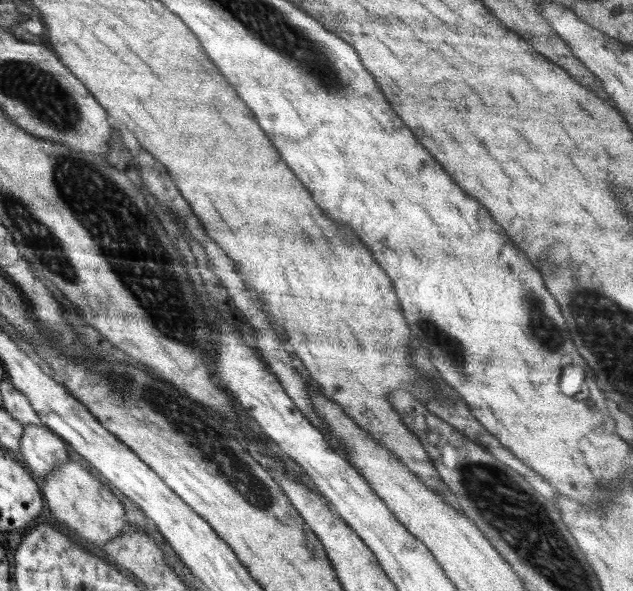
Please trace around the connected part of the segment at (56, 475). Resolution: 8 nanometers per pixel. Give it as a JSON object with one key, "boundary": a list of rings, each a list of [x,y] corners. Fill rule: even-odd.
{"boundary":[[[69,460],[66,464],[54,468],[54,472],[50,476],[46,476],[44,483],[42,494],[50,512],[56,518],[56,522],[64,530],[78,536],[80,540],[103,548],[104,544],[108,544],[112,538],[120,536],[120,532],[126,528],[124,508],[118,502],[118,497],[101,484],[91,470],[87,470],[78,462]]]}

